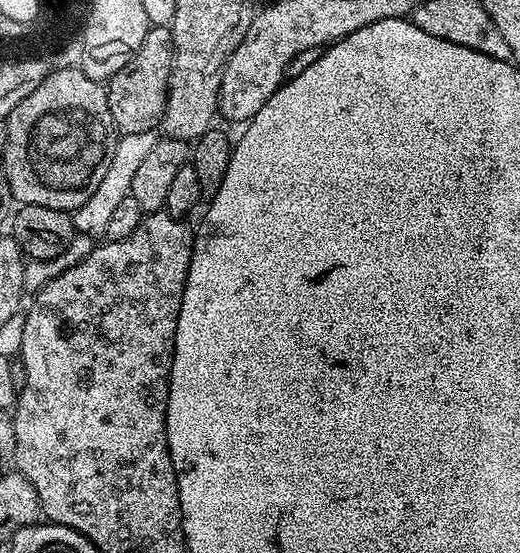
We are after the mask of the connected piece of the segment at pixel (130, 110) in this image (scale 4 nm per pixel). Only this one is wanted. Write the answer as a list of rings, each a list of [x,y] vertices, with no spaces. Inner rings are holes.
[[[151,26],[144,44],[138,51],[108,79],[106,95],[108,108],[112,112],[114,128],[119,135],[148,132],[161,123],[166,114],[166,101],[170,91],[170,73],[174,59],[174,37],[169,26]]]

